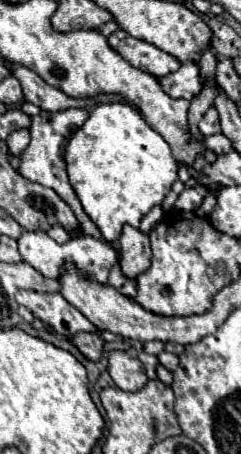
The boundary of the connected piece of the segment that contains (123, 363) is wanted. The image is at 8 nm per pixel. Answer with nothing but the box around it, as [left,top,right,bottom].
[109,350,147,392]

